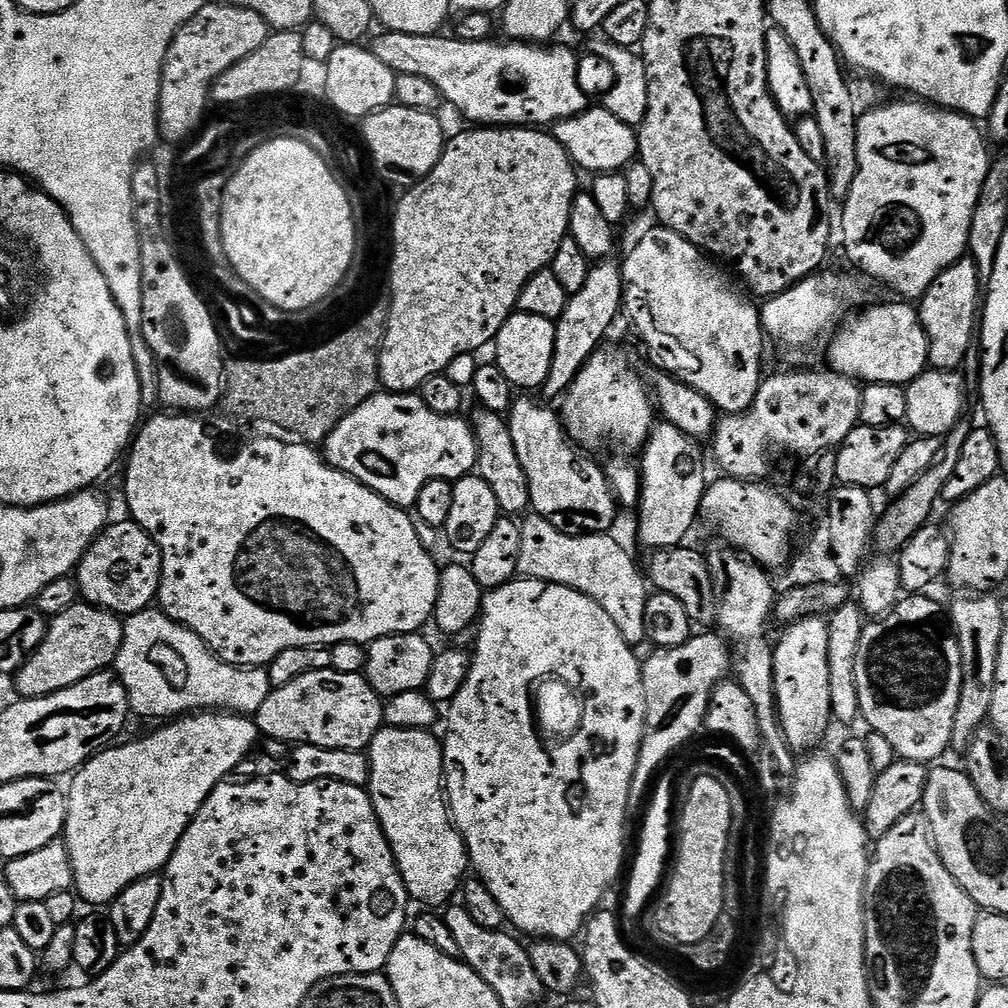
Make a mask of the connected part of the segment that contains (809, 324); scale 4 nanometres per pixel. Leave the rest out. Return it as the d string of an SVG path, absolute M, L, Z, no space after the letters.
M828 271L810 275L805 280L798 281L794 287L787 288L782 294L763 301L760 322L771 339L773 336L778 343L785 344L788 348L802 348L812 343L816 336L822 335L832 323L835 325L841 319L839 316L843 308L865 303L863 300L867 298L868 292L864 289L865 281L859 275L835 276Z

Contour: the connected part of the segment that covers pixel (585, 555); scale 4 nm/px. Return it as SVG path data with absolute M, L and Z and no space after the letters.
M535 514L523 517L520 533L522 550L518 550L518 573L523 579L561 584L586 594L598 602L610 618L614 618L614 626L618 626L626 643L633 646L645 643L646 602L650 584L642 568L636 565L635 558L615 540L615 535L564 532Z

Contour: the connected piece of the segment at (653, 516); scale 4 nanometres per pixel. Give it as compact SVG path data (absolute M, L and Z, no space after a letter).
M660 422L653 427L651 434L648 435L648 443L644 445L642 449L642 455L644 457L638 460L638 467L640 469L640 503L638 505L638 513L640 512L640 525L637 526L636 532L640 535L640 540L646 547L652 548L651 550L671 550L673 548L679 548L685 543L684 540L688 536L688 531L695 526L696 520L698 524L698 517L700 516L700 507L702 506L702 498L704 497L704 491L707 490L710 483L710 475L708 476L708 468L704 465L704 452L702 449L701 441L690 438L674 424L667 422Z

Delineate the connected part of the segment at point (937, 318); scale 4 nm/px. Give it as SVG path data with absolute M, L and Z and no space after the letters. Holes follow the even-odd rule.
M971 258L951 264L925 291L918 304L920 321L928 336L928 362L933 369L951 372L959 369L967 348L974 343L978 313L982 308L982 287L979 270ZM921 303L921 304L920 304Z

